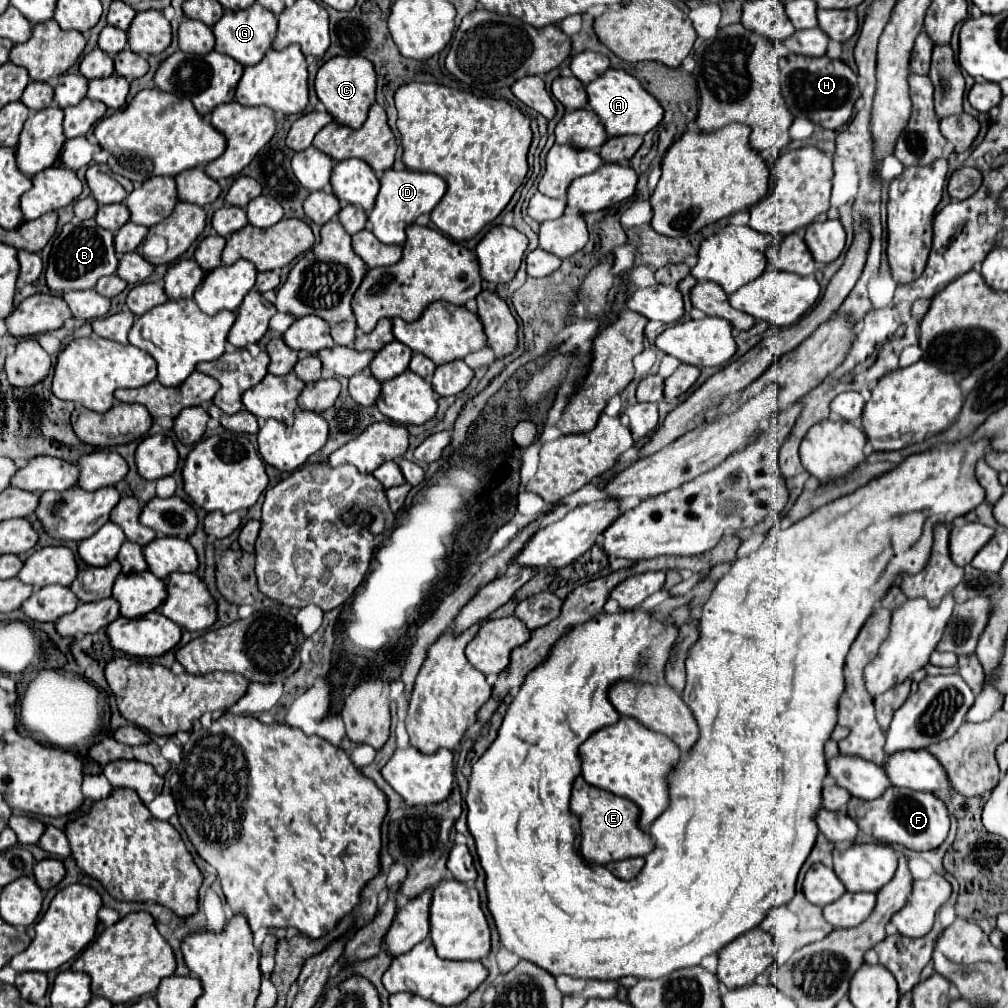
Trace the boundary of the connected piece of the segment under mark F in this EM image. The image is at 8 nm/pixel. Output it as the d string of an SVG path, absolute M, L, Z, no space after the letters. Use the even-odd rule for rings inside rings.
M889 788L879 800L859 800L851 798L849 816L859 824L861 832L887 842L901 844L911 850L935 850L939 848L949 834L949 812L947 806L933 794L911 792L907 788Z

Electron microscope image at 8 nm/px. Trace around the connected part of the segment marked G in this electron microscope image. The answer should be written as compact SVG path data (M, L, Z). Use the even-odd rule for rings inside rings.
M255 2L251 8L245 8L245 10L235 10L235 12L227 10L221 16L221 20L213 26L213 34L217 40L215 42L217 52L235 58L243 66L255 66L255 64L259 64L259 60L263 60L265 52L271 48L271 44L275 40L277 16Z

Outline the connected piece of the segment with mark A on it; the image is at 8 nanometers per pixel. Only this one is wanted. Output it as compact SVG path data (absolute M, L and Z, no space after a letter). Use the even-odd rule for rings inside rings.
M609 68L603 76L587 84L587 96L589 106L601 118L609 136L623 136L623 134L645 136L663 120L663 108L659 106L659 102L647 90L641 88L637 78L633 78L623 70Z

